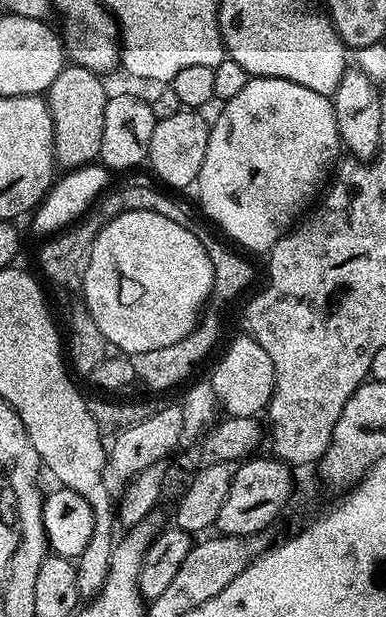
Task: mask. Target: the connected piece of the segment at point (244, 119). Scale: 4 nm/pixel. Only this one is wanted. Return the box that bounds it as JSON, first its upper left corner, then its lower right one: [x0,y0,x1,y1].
[196,77,340,252]

